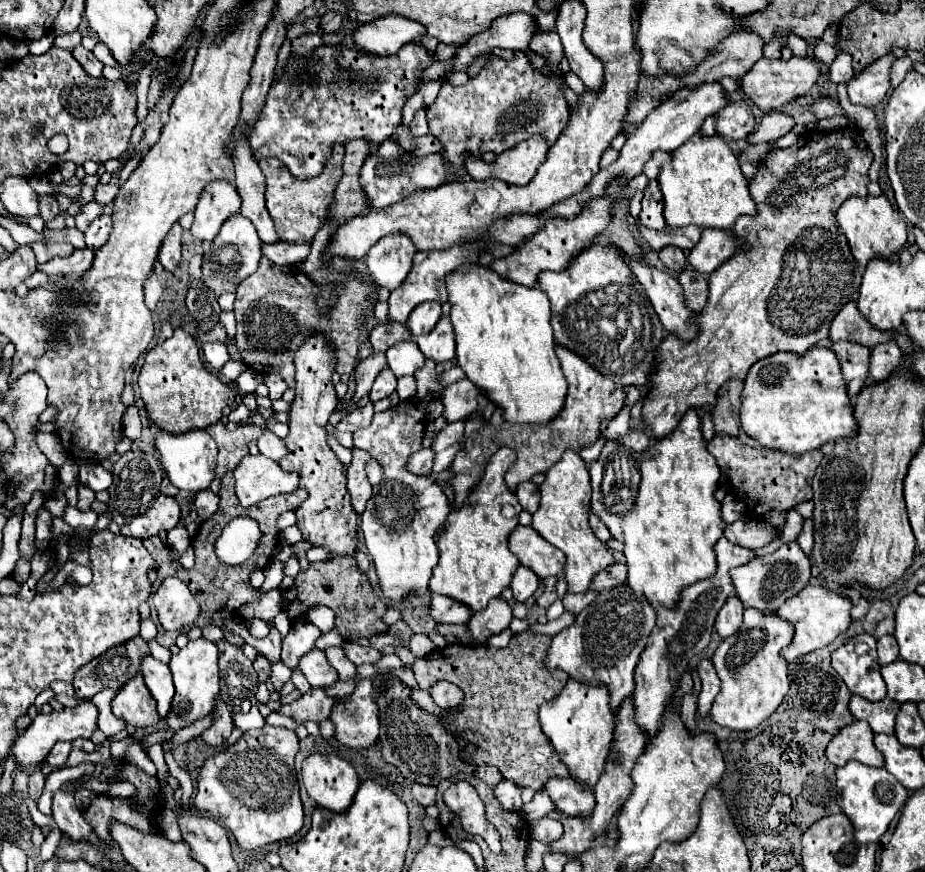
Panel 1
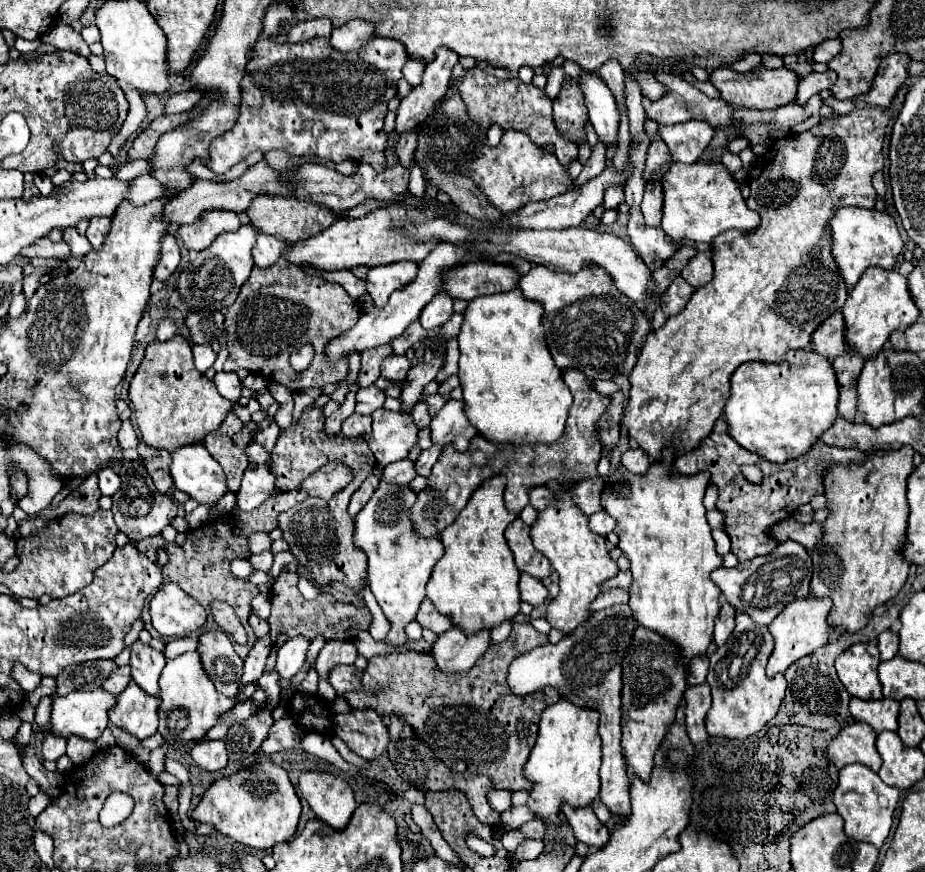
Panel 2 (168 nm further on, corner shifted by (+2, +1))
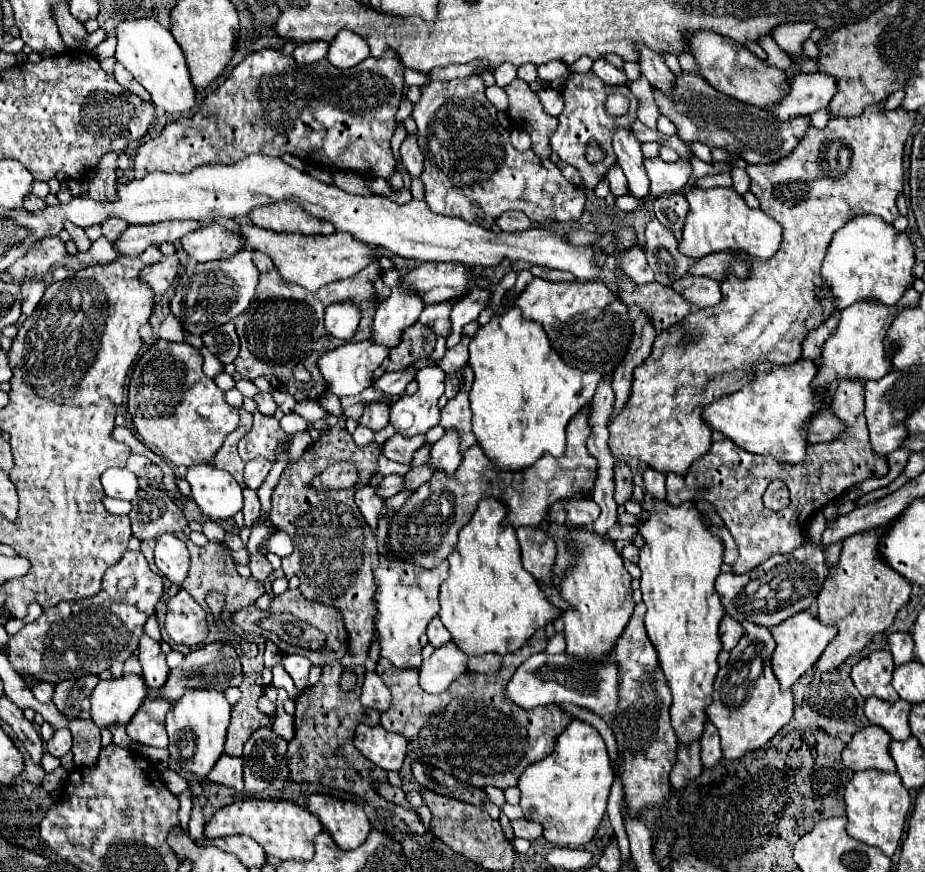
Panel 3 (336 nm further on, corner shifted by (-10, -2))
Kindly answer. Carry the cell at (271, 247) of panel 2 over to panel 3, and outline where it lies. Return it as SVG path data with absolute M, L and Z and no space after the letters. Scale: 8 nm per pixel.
M254 252L252 260L254 260L254 266L258 268L258 272L270 272L274 268L272 260L266 254L262 254L262 252Z

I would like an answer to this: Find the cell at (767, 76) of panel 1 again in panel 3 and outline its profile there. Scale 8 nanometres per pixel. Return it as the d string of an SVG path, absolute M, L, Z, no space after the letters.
M696 32L696 36L688 36L688 52L694 56L702 78L716 90L758 106L758 108L772 108L780 102L788 92L788 76L786 72L770 66L766 60L754 56L746 46L736 44L716 32Z

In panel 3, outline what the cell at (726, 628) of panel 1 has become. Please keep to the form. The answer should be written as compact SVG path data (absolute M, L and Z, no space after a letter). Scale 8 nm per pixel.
M724 616L722 618L722 622L720 622L720 640L722 640L722 648L724 650L732 650L736 644L738 644L738 640L742 638L742 626L736 622L736 620L732 620L730 616Z

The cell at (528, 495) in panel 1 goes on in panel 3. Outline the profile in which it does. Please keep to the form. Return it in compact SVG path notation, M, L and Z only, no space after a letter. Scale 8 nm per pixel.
M572 500L566 508L572 526L590 526L600 516L600 506L594 500Z

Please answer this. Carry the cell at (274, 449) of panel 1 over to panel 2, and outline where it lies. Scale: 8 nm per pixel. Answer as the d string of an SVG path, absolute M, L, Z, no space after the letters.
M252 441L248 447L246 447L246 453L248 453L248 459L250 463L266 463L268 461L268 451L264 445Z

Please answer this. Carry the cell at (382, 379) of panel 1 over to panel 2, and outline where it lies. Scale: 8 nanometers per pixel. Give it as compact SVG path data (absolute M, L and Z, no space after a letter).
M376 385L360 389L358 395L356 395L356 413L370 415L370 413L374 413L376 409L380 409L384 405L384 399L386 399L384 391L378 389Z

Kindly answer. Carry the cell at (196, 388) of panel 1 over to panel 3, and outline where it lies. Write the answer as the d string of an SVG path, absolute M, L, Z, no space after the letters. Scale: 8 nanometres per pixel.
M156 340L134 364L128 384L128 416L132 418L136 432L148 448L172 464L188 468L196 464L210 464L224 438L238 426L238 408L230 406L224 400L224 390L220 390L214 380L202 372L200 352L186 342L168 340Z

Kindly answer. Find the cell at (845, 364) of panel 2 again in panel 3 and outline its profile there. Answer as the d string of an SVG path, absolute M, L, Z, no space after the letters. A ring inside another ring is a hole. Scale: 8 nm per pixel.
M840 380L838 388L830 396L828 408L834 416L838 416L846 424L846 430L836 440L826 442L822 446L820 444L808 444L806 458L800 464L784 464L780 460L772 460L772 456L760 456L760 454L740 450L732 440L724 438L720 442L714 442L710 446L710 450L700 460L696 460L686 474L666 474L666 490L668 490L668 504L670 506L680 506L684 502L704 500L704 502L710 502L716 508L716 512L722 516L724 526L730 530L730 534L738 546L738 558L732 564L734 574L744 574L774 554L788 554L792 550L796 550L806 540L806 536L804 536L806 518L814 516L828 502L834 502L836 498L840 498L846 490L854 488L856 484L860 484L868 478L882 478L888 474L886 458L874 456L870 442L868 442L868 428L866 428L866 420L862 414L862 410L864 410L864 382ZM772 480L782 480L788 486L788 490L790 490L788 510L784 508L782 512L772 512L772 510L764 508L762 494Z

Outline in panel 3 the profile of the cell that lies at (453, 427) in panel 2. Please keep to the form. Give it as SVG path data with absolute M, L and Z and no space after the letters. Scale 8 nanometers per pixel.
M446 430L444 438L432 444L426 464L432 464L436 472L450 472L450 474L456 472L458 464L462 462L458 446L460 446L460 436L454 430Z

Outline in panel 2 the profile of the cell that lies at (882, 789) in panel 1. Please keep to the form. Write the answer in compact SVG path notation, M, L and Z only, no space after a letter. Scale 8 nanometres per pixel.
M852 763L840 769L838 787L834 791L834 805L838 807L838 813L844 819L844 833L850 839L860 839L880 849L892 827L894 809L898 805L898 799L900 799L900 791L896 787L884 785L880 775L868 769L866 765Z

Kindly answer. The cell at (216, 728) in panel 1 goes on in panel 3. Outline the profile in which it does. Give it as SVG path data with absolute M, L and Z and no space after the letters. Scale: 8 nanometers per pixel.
M224 754L224 756L216 762L216 766L210 770L208 780L242 792L242 790L244 790L244 780L242 780L242 758Z

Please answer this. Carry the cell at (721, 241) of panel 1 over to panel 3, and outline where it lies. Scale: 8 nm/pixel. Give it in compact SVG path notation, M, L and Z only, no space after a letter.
M686 274L686 282L674 282L672 288L696 308L716 306L720 302L720 284L706 276L690 276Z

